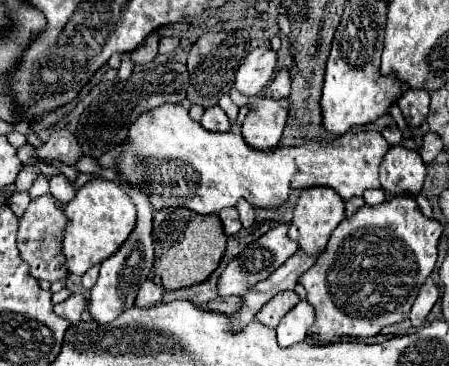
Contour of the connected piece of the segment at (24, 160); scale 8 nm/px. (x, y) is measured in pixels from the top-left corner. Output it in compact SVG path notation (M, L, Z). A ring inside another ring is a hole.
M26 143L26 145L22 145L20 149L18 149L18 159L20 159L20 163L26 167L26 165L36 165L36 163L40 163L42 159L36 155L36 147L34 145L30 145L30 143Z

